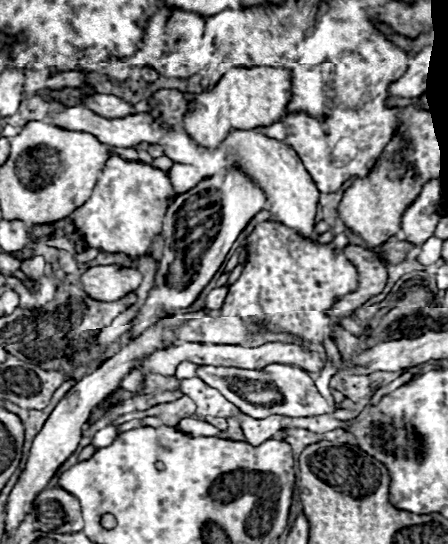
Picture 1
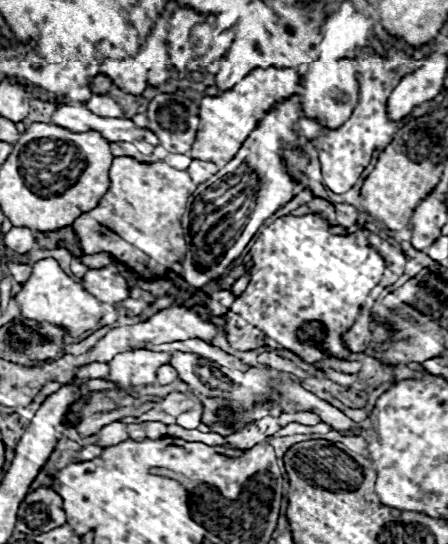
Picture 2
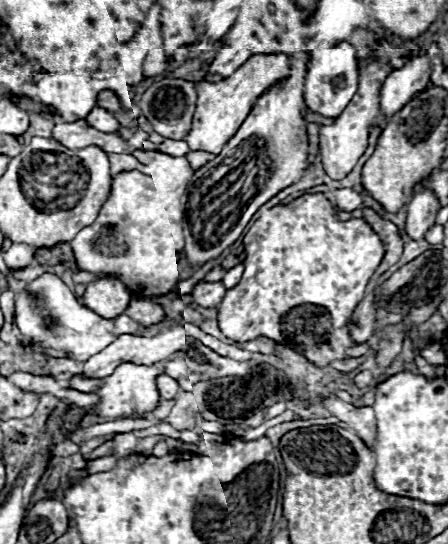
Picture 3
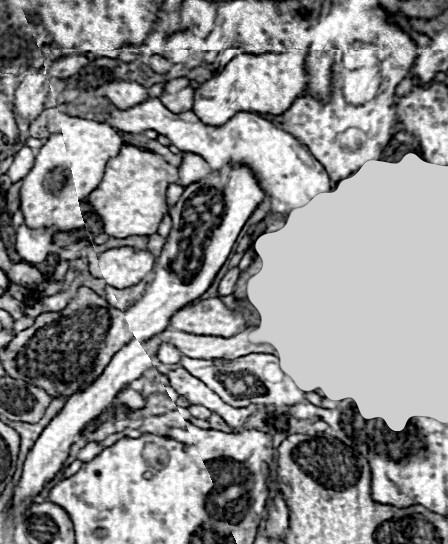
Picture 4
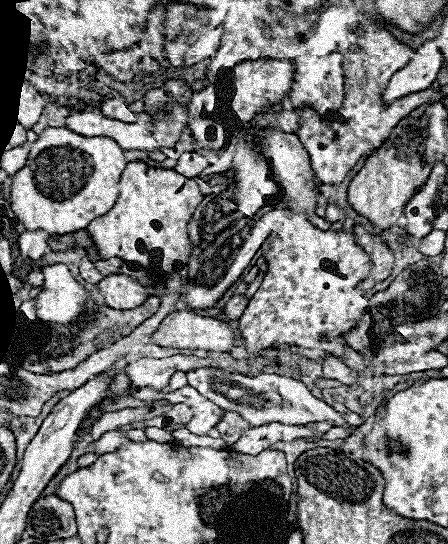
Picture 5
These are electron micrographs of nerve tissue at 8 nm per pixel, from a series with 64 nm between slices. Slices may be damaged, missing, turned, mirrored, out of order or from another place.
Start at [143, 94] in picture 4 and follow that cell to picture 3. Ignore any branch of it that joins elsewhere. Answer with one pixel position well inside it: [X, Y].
[99, 118]

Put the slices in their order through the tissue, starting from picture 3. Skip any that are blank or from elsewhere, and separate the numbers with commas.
3, 2, 5, 1, 4

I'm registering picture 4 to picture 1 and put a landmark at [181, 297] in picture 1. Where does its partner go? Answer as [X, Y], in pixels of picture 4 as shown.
[190, 284]

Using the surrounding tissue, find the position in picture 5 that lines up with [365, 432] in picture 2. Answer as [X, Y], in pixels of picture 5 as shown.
[374, 439]

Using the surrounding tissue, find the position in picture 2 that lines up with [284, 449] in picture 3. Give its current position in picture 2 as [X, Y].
[287, 462]

